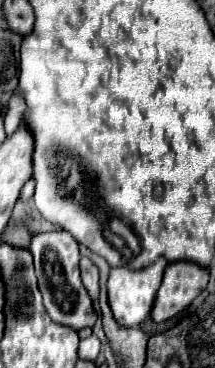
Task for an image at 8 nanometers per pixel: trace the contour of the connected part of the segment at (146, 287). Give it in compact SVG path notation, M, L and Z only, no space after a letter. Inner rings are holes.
M161 257L157 263L141 269L141 271L129 271L127 267L115 267L109 271L107 279L107 299L109 307L113 311L113 317L123 327L139 327L141 321L149 317L149 311L153 307L153 299L157 293L157 287L161 285L161 275L167 261Z

